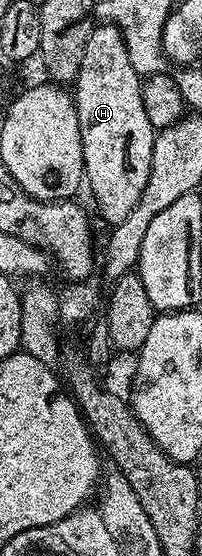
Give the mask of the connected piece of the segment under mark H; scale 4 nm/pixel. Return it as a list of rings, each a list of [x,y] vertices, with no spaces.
[[[102,23],[94,26],[73,84],[73,96],[83,145],[85,181],[109,225],[123,221],[139,205],[139,197],[147,189],[147,177],[151,177],[155,128],[144,108],[142,84],[142,76],[131,65],[118,28]]]

